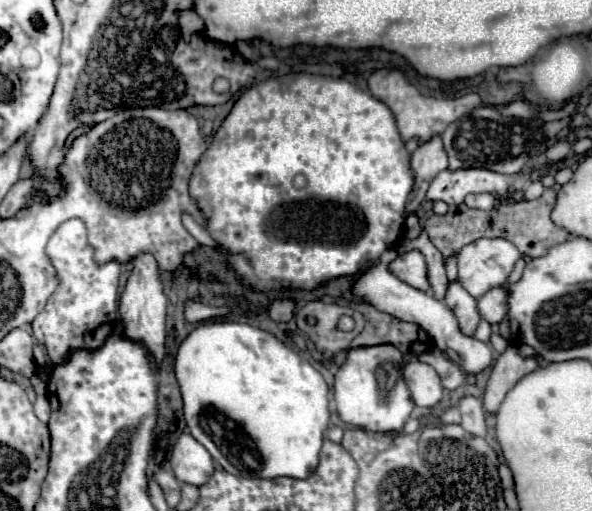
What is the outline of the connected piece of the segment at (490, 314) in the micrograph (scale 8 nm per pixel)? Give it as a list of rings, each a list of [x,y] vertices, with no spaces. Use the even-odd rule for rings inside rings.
[[[491,289],[477,301],[477,311],[481,319],[495,325],[501,323],[507,315],[507,303],[505,303],[505,291],[503,289]]]

